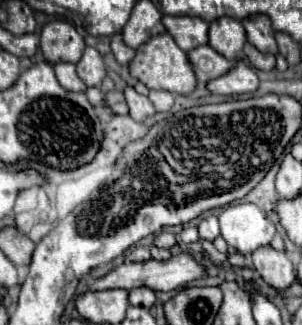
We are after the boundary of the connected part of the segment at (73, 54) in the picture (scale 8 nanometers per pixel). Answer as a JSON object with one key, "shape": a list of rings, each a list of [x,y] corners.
{"shape":[[[50,21],[40,31],[40,49],[48,63],[78,63],[84,47],[82,35],[68,21]]]}

